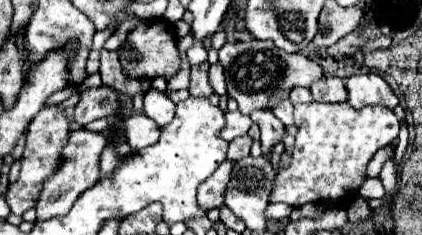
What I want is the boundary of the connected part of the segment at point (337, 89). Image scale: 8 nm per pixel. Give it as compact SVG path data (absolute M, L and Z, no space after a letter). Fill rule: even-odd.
M326 77L320 83L314 83L310 91L314 95L314 101L318 103L340 103L348 97L344 81L338 77Z

